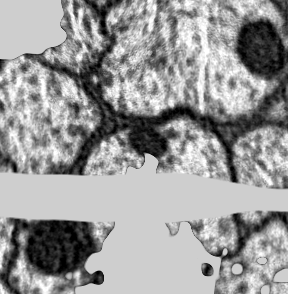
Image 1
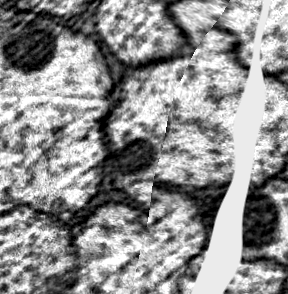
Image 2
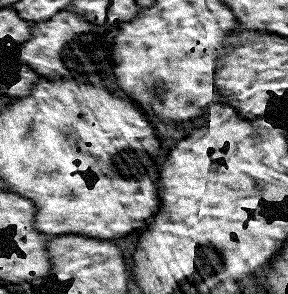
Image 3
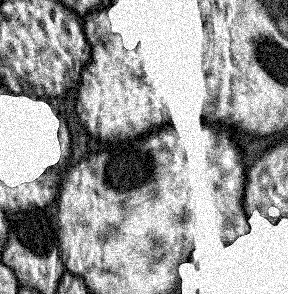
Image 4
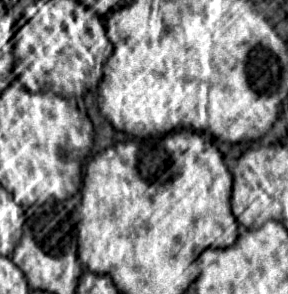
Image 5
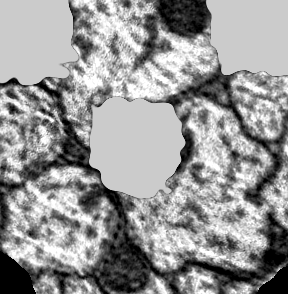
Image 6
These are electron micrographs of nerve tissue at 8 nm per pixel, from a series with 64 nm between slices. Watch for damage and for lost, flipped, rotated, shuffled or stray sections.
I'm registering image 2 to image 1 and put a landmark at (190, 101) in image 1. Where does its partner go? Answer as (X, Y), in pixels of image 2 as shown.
(95, 115)

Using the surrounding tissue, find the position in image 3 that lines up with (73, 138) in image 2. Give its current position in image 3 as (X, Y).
(190, 199)

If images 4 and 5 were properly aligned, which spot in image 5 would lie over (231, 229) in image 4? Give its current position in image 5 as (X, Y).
(219, 229)

